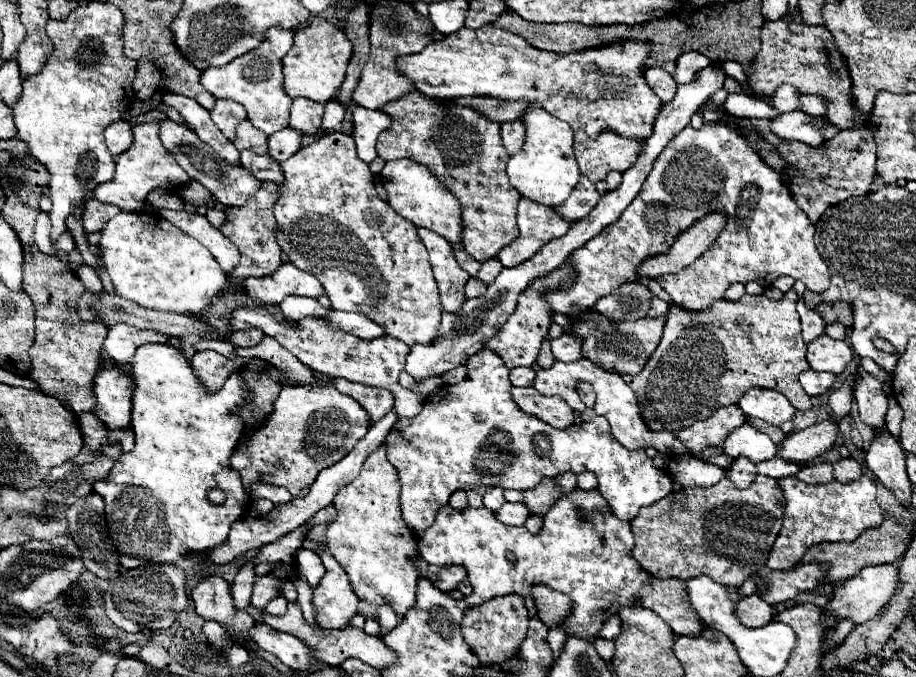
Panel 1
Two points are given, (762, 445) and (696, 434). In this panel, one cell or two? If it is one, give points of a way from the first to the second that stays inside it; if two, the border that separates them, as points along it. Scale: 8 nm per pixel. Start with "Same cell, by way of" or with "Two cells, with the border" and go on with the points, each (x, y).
Two cells, with the border (723, 449), (726, 438), (746, 422)

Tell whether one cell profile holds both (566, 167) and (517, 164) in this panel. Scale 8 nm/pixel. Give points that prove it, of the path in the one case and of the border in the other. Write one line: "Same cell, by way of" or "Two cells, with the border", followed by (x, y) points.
Same cell, by way of (542, 171)

